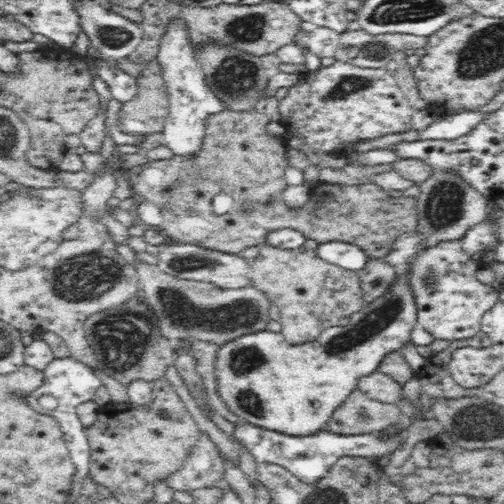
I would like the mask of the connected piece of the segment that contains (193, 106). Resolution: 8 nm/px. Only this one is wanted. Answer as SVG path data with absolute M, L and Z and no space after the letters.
M170 20L162 36L157 60L169 94L169 114L160 136L162 144L175 156L194 157L203 146L206 120L211 115L228 110L208 86L204 71L195 58L196 51L191 43L185 20Z

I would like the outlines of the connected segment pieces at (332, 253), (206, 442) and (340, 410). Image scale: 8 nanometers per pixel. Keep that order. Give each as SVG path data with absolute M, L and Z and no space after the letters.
M330 241L319 245L316 253L321 260L345 270L360 271L369 261L358 245L340 241Z
M202 434L190 448L182 470L165 478L165 482L178 492L188 492L218 485L223 478L225 462L218 447Z
M356 389L332 413L326 430L344 436L378 433L388 426L399 424L403 417L395 404L368 399Z

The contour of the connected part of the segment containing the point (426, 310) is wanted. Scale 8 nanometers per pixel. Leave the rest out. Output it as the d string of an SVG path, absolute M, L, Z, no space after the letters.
M486 218L462 238L422 249L408 260L407 282L415 298L418 326L435 339L450 341L464 340L481 331L482 317L492 308L496 294L490 286L480 283L476 272L487 266L484 257L498 244L498 225Z

